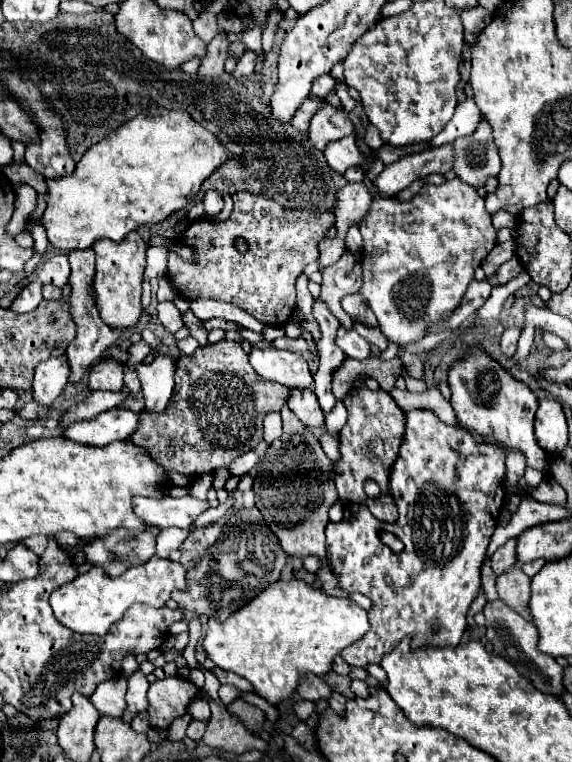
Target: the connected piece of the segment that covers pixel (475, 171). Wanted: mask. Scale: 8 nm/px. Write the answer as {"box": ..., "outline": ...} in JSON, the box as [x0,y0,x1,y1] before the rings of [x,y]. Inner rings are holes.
{"box":[455,120,501,186],"outline":[[[481,120],[475,134],[457,138],[455,146],[455,174],[471,186],[483,186],[489,176],[497,176],[501,168],[499,152],[491,140],[491,126]]]}

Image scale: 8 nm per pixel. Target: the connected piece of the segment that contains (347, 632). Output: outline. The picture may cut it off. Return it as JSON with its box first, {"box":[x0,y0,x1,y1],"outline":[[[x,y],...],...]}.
{"box":[203,578,369,706],"outline":[[[293,578],[293,580],[289,580],[289,582],[275,582],[275,584],[271,584],[271,588],[267,588],[267,592],[261,592],[255,600],[251,600],[251,604],[249,604],[247,608],[241,608],[239,612],[235,612],[235,616],[229,616],[227,622],[209,620],[209,624],[207,624],[207,634],[205,634],[205,638],[203,638],[203,650],[207,652],[207,656],[209,656],[219,668],[225,668],[225,670],[229,670],[229,672],[235,672],[235,674],[243,676],[245,680],[249,680],[249,682],[253,684],[255,694],[259,694],[261,698],[265,698],[269,704],[279,706],[283,700],[287,700],[287,698],[297,690],[299,680],[301,680],[307,672],[313,672],[313,674],[317,674],[317,676],[325,676],[325,674],[331,670],[333,658],[335,658],[343,648],[347,648],[347,646],[355,644],[357,640],[361,640],[361,638],[365,636],[365,632],[369,632],[369,622],[367,622],[367,612],[365,612],[363,608],[355,606],[355,604],[353,604],[351,600],[347,600],[347,598],[329,596],[329,594],[325,594],[325,592],[321,592],[321,590],[315,590],[315,588],[311,588],[309,584],[305,584],[305,582]]]}

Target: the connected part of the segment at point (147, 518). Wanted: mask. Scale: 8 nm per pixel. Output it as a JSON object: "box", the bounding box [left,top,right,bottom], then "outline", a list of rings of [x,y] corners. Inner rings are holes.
{"box":[133,496,209,528],"outline":[[[137,496],[133,500],[133,510],[139,518],[143,518],[145,524],[153,524],[159,528],[189,528],[201,512],[209,508],[209,502],[197,500],[193,496],[183,498],[171,498],[165,496],[163,500],[155,498],[143,498]]]}

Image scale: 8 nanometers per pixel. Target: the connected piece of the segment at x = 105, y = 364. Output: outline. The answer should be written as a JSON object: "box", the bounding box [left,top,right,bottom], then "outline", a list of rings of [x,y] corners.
{"box":[89,356,125,390],"outline":[[[113,356],[101,358],[89,370],[89,388],[91,390],[107,390],[107,388],[123,388],[123,368],[125,364],[115,360]]]}

